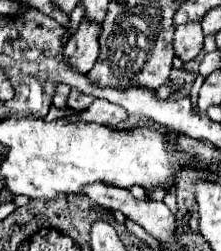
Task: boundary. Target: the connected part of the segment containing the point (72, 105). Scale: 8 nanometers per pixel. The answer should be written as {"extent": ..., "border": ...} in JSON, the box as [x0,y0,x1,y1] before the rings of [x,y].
{"extent":[67,89,95,111],"border":[[[71,89],[69,97],[67,97],[67,107],[69,107],[69,109],[73,109],[73,111],[85,111],[93,101],[95,101],[95,99],[91,99],[91,97],[83,95],[81,91]]]}

